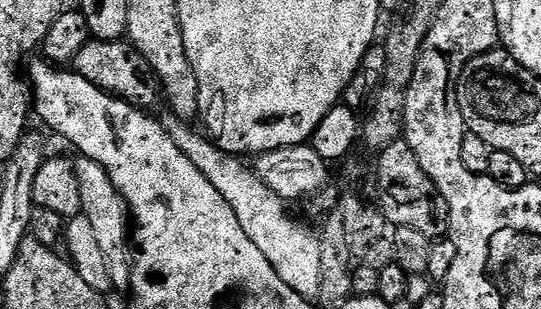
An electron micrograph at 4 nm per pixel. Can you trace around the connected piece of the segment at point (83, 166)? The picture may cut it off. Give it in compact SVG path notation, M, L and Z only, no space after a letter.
M81 155L75 156L72 161L74 177L78 180L80 191L80 203L82 204L81 216L87 217L92 223L92 232L96 240L100 242L100 251L104 251L106 261L110 265L110 284L115 290L122 291L130 288L130 261L128 249L126 253L126 241L128 245L128 206L126 200L116 191L114 184L110 182L110 176L92 159Z

